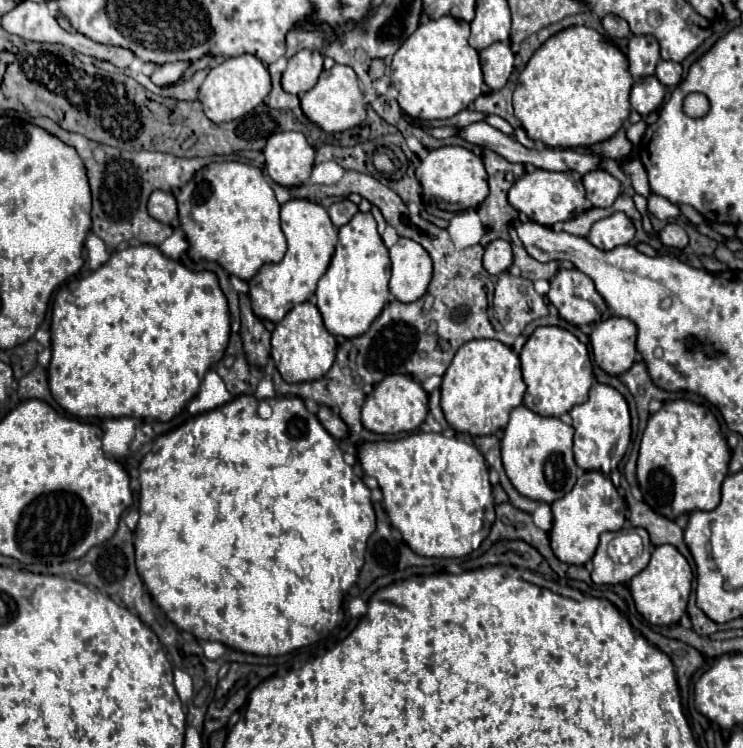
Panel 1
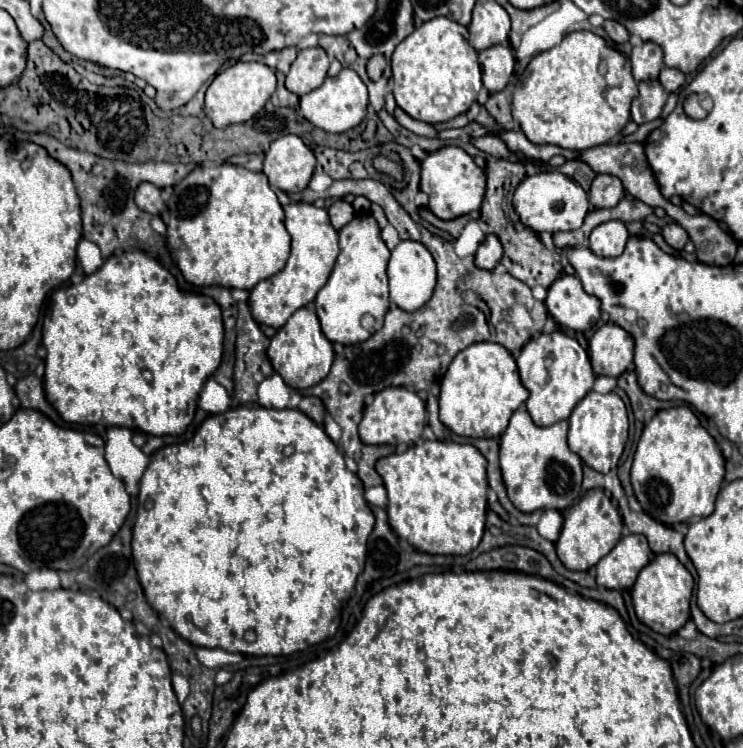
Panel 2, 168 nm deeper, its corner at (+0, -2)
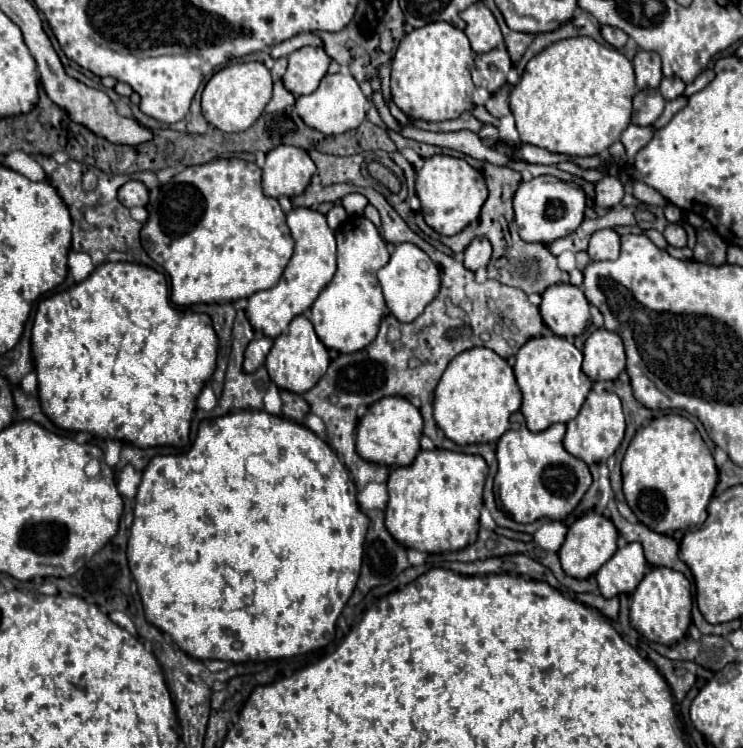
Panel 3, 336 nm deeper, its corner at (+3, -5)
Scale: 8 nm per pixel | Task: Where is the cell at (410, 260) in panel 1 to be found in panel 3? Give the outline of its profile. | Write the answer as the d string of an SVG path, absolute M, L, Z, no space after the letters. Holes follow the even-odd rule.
M401 243L395 247L395 253L391 255L389 263L379 269L377 279L381 283L383 295L385 295L385 303L389 307L389 311L401 321L401 323L411 323L415 321L423 309L437 297L439 293L439 269L437 265L429 259L429 255L425 251L421 251L417 245L413 243Z

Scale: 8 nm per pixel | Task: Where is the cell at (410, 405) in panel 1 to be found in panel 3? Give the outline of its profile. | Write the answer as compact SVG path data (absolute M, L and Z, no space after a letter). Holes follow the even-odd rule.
M383 397L373 403L365 417L359 419L355 432L356 451L369 463L393 467L407 467L419 453L419 439L423 429L423 417L417 407L413 407L405 397Z

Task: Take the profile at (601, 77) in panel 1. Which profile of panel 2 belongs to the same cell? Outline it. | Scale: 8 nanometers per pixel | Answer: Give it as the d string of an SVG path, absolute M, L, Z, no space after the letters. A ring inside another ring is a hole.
M570 32L554 48L532 58L520 76L513 92L512 118L520 124L526 138L534 144L554 144L568 150L588 150L592 146L614 140L630 120L630 104L638 94L638 86L630 72L628 58L612 48L602 36L594 32Z

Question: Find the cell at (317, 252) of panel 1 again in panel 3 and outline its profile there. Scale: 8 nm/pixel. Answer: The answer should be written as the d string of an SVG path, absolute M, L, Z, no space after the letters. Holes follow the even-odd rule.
M305 207L291 209L291 213L287 213L287 225L295 241L295 253L289 265L285 267L279 283L271 289L251 295L249 307L246 309L246 316L249 317L253 329L271 339L279 337L289 327L293 317L301 315L313 305L313 301L317 299L321 289L333 279L335 269L337 269L335 235L327 225L325 215L313 209L305 209Z

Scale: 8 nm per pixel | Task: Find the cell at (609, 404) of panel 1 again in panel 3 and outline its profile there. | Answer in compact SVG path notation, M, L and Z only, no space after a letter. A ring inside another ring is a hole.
M591 391L587 395L579 415L567 423L567 435L565 435L563 443L571 455L581 457L587 465L605 463L619 447L623 433L625 433L625 415L623 415L619 397L609 391L603 391L603 393Z

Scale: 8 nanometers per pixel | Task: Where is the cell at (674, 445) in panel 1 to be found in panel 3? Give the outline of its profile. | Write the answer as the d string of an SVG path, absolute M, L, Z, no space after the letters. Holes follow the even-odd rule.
M671 413L641 427L623 455L621 471L625 501L651 531L669 535L677 529L705 523L707 503L717 485L717 467L709 447L689 419Z

